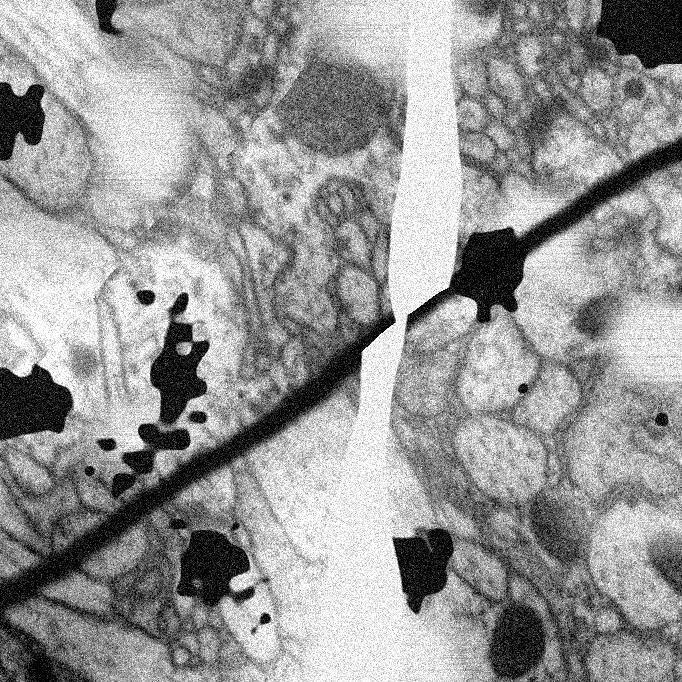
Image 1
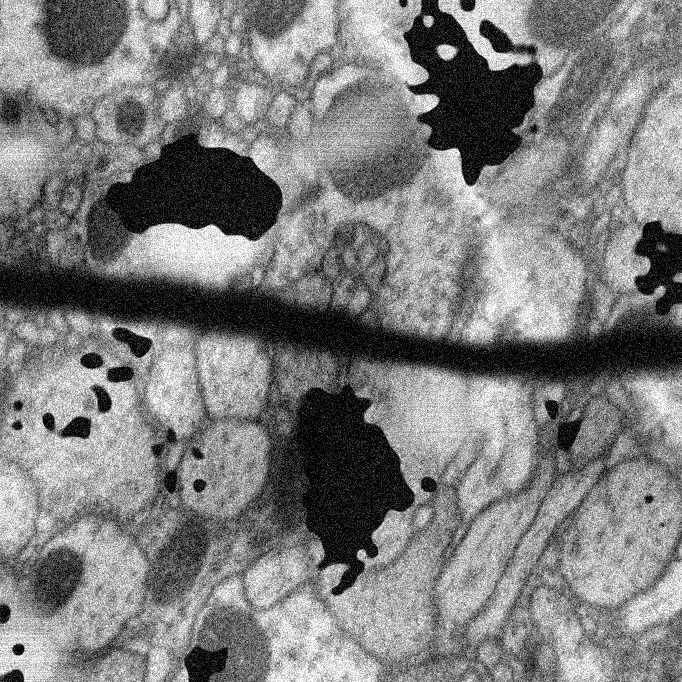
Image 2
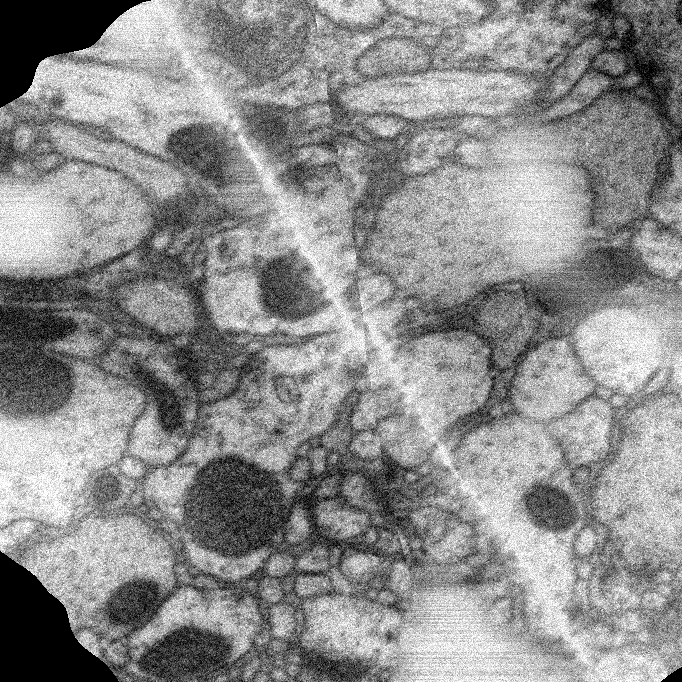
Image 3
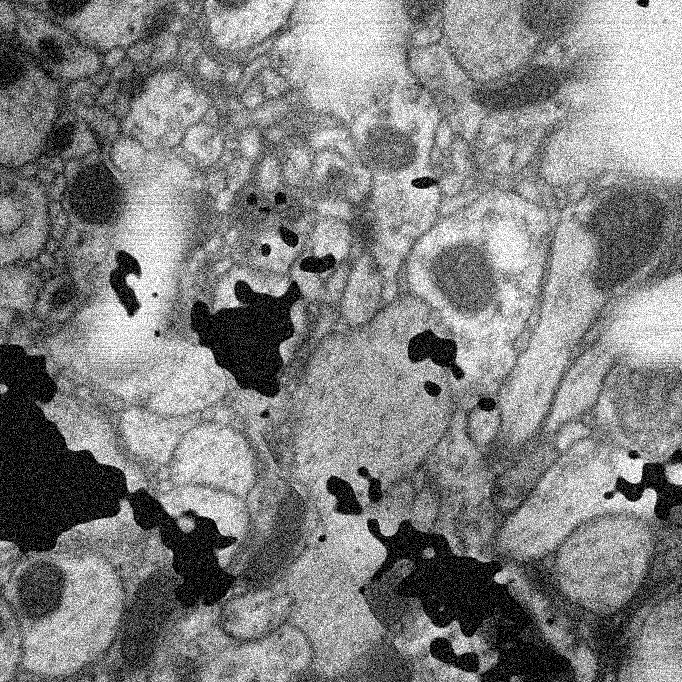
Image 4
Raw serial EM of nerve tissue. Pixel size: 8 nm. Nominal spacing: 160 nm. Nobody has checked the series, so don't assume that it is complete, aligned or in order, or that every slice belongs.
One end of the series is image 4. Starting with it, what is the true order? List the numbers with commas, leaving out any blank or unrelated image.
4, 3, 2, 1

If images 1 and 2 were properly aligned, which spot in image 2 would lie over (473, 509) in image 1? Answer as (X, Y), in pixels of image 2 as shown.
(258, 521)

